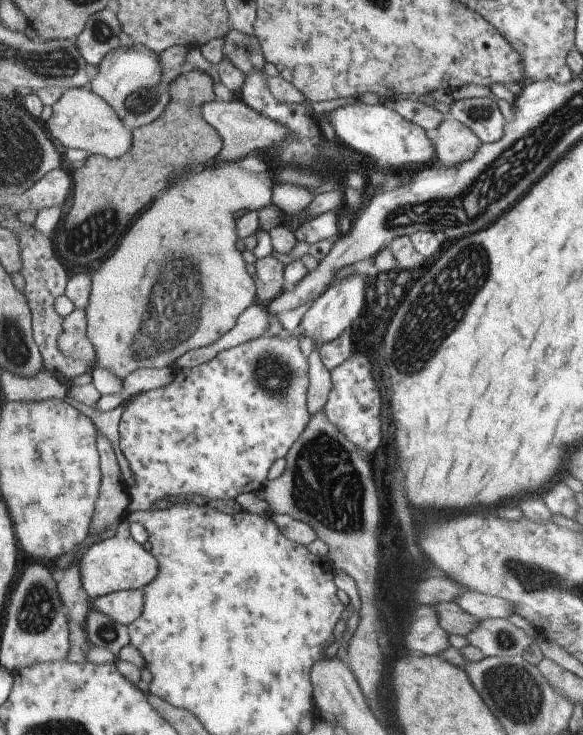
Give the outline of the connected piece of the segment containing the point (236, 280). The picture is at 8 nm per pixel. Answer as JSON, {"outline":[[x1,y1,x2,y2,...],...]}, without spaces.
{"outline":[[238,162,220,163,216,167,211,166,195,175,190,175,189,171,186,171,177,177,173,176,169,190,165,191,165,194,156,203,153,203,151,208,145,209,145,212,141,213,141,218,133,224,134,228,130,228,129,232,126,232,125,238,119,243,113,254,100,264,100,268,92,276,92,295,85,309,88,318,88,337,95,345,97,353,96,366,115,373,126,383,128,376,137,369,162,369,169,367,173,360,176,361,180,356,193,349,210,350,211,346,222,336,233,330,241,314,254,304,255,294,257,294,257,286,253,282,253,276,247,272,248,262,244,259,244,253,237,248,237,242,239,242,239,236,235,230,237,218,251,210,261,212,273,204,273,189,274,182,271,172,249,172,242,169]]}

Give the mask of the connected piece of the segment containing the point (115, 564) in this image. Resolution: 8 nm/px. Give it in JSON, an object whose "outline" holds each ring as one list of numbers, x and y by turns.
{"outline":[[125,516,113,537,95,543,82,559,82,580,84,589,91,600,116,593,117,591,143,590,160,574,160,562,152,551,147,551,129,532,128,518]]}

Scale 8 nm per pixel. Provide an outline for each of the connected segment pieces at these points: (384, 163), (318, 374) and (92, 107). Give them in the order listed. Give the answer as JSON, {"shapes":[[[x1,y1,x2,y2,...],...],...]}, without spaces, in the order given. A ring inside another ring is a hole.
{"shapes":[[[382,104,347,105,325,113,334,126,334,137,346,143,373,160,377,160,380,169,390,167,395,170,409,170,413,166,437,163,436,144,433,133,425,132,425,128,403,118,399,112,386,108]],[[312,343,307,345,307,357,310,364,308,409,311,416,315,416,317,413,324,410,333,383,330,370,325,366,321,358,319,347,316,347]],[[90,86,64,90,52,107,54,111,46,127,67,149,86,150,90,155,102,154,116,159,127,155,134,147,134,131,121,120,116,109]]]}

